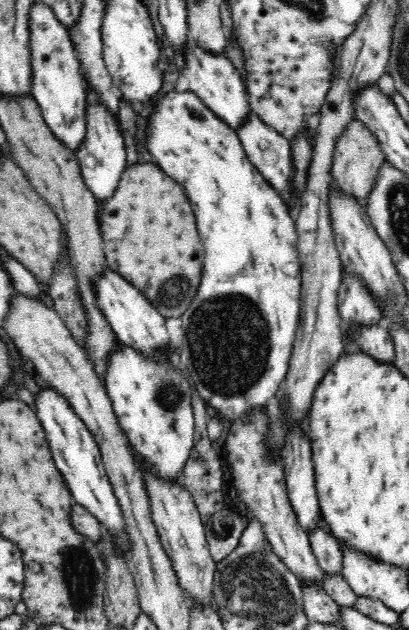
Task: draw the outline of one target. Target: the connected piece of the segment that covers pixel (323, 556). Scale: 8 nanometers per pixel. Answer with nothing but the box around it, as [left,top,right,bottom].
[308,528,344,576]

